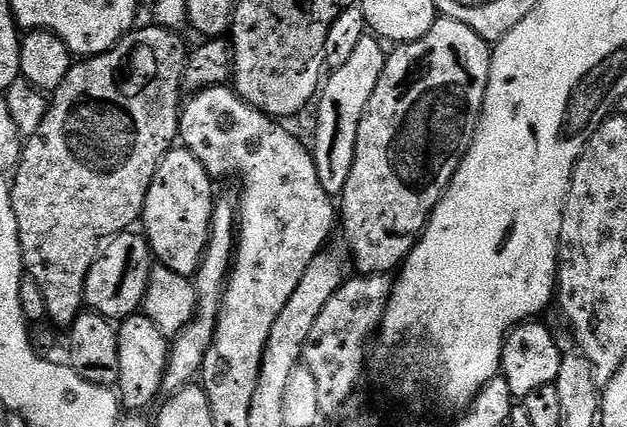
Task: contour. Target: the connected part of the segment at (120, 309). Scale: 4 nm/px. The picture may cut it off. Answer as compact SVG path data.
M143 234L116 235L101 246L84 282L84 302L89 312L102 315L109 321L123 321L141 310L148 273L154 265L154 256L148 249Z

